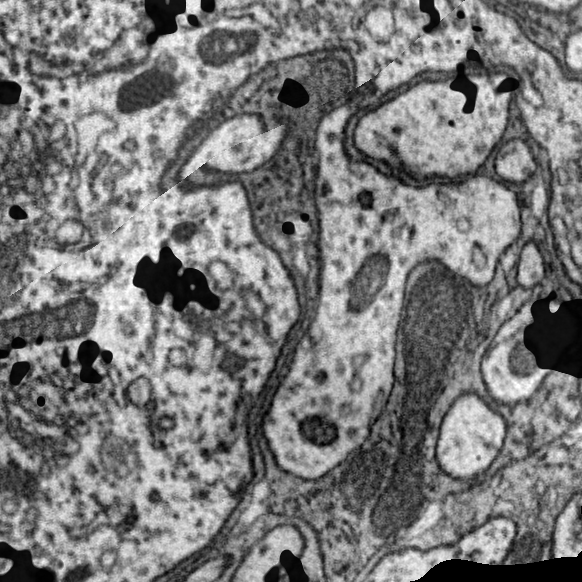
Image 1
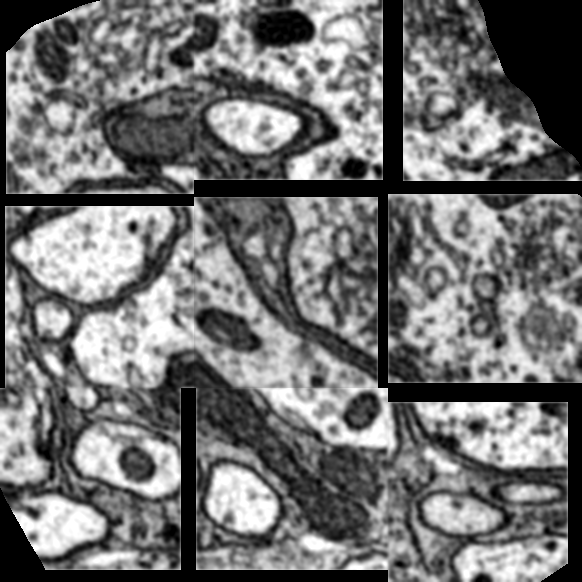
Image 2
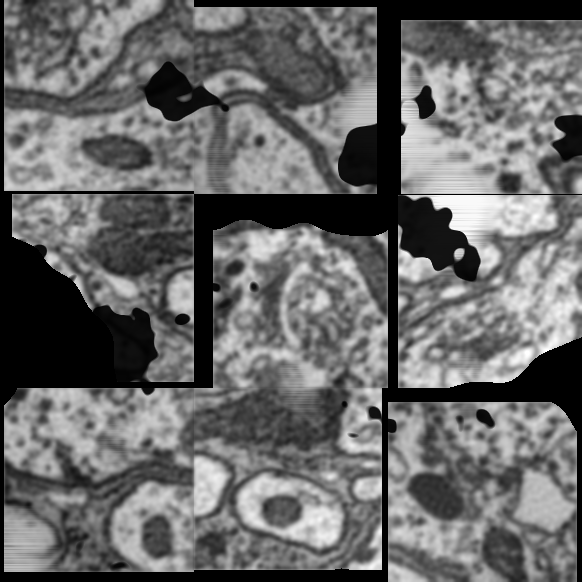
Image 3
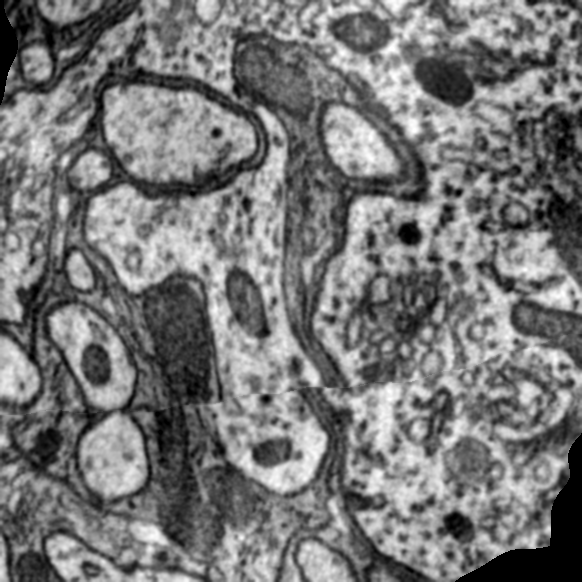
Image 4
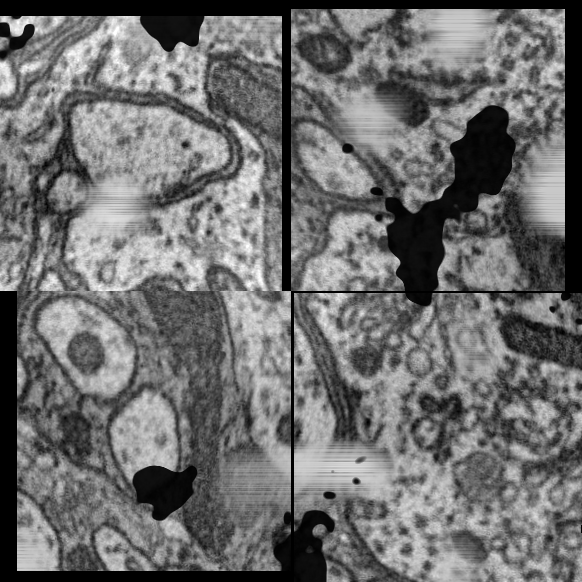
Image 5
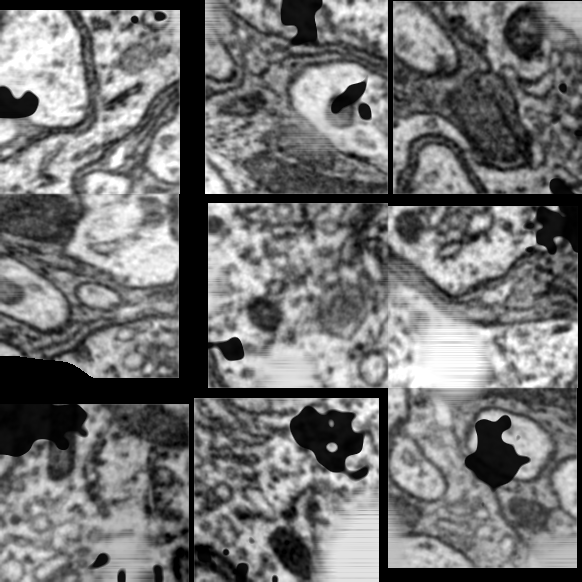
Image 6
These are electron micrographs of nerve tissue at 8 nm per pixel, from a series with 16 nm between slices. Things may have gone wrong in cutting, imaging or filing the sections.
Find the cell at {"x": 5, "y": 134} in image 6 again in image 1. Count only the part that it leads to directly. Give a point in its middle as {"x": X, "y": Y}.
{"x": 515, "y": 164}

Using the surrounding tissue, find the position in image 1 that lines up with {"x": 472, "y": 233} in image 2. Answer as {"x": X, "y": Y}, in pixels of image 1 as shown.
{"x": 121, "y": 340}

